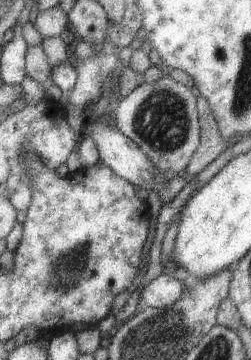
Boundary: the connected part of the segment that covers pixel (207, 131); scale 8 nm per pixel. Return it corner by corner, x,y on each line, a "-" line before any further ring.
201,95
196,98
196,110
200,126
200,143
183,171
183,175
190,180
229,146
227,142
223,142
215,117

